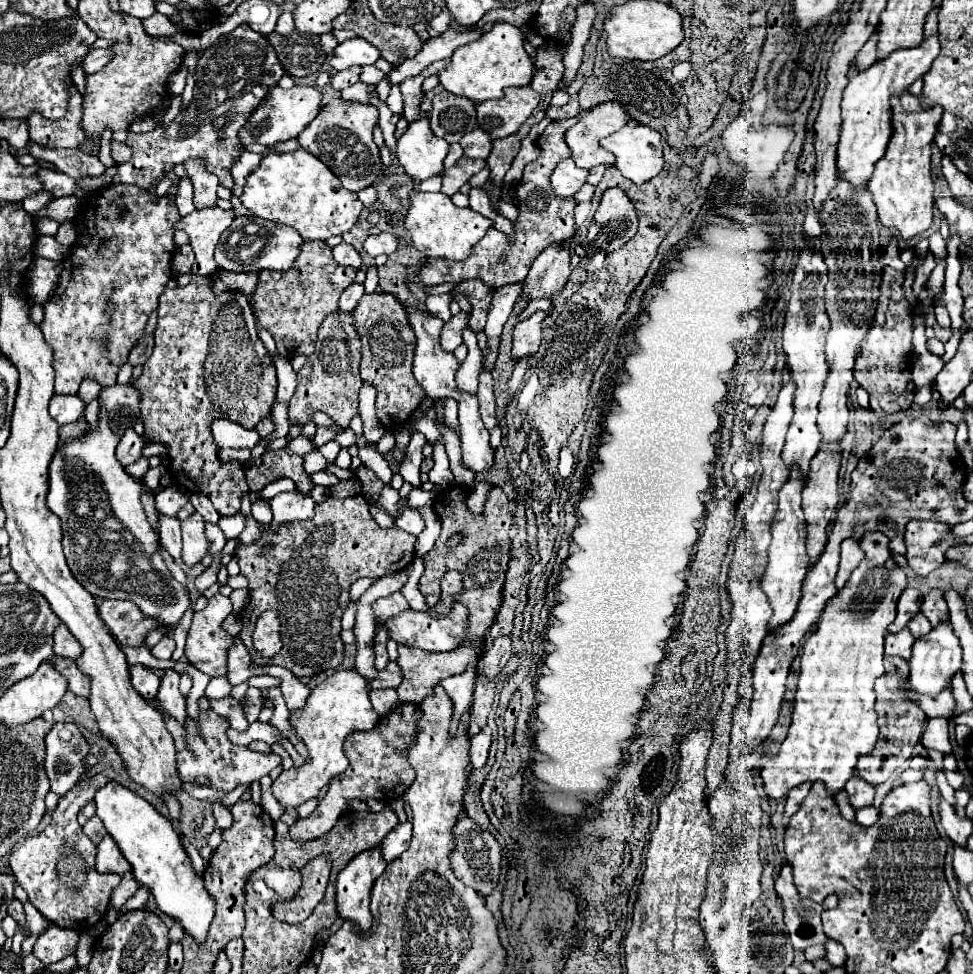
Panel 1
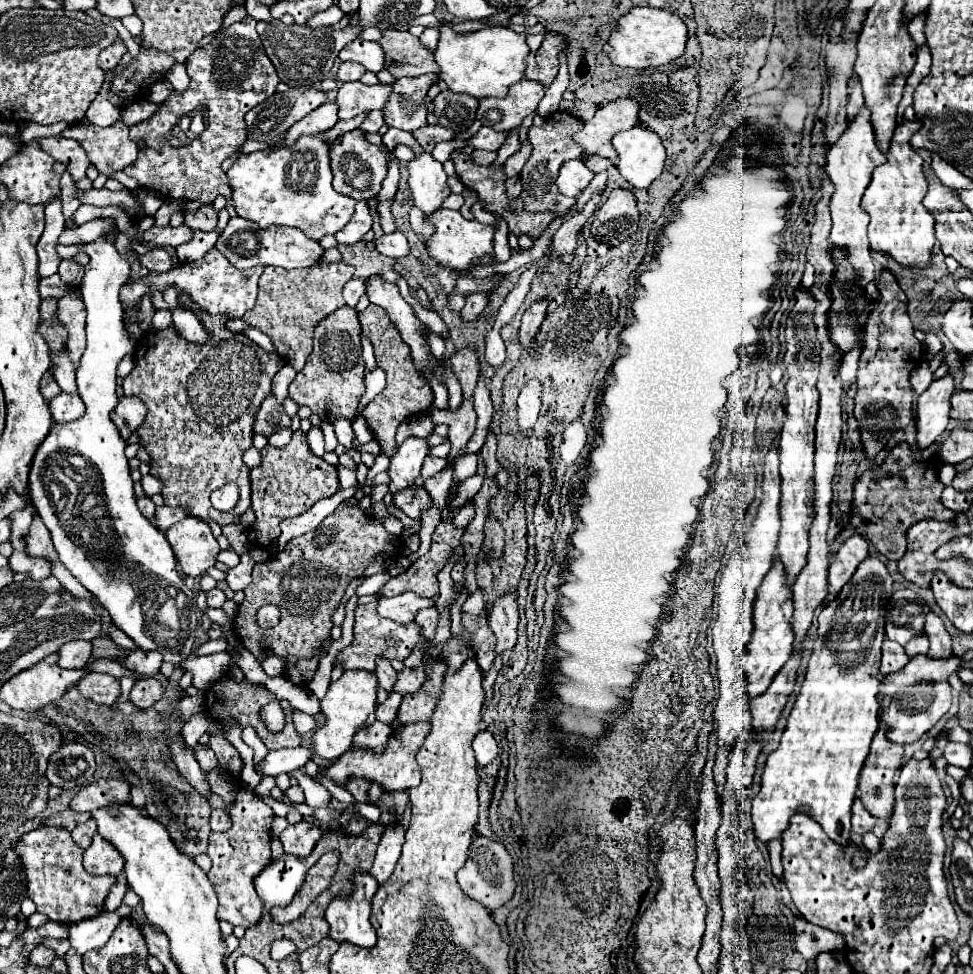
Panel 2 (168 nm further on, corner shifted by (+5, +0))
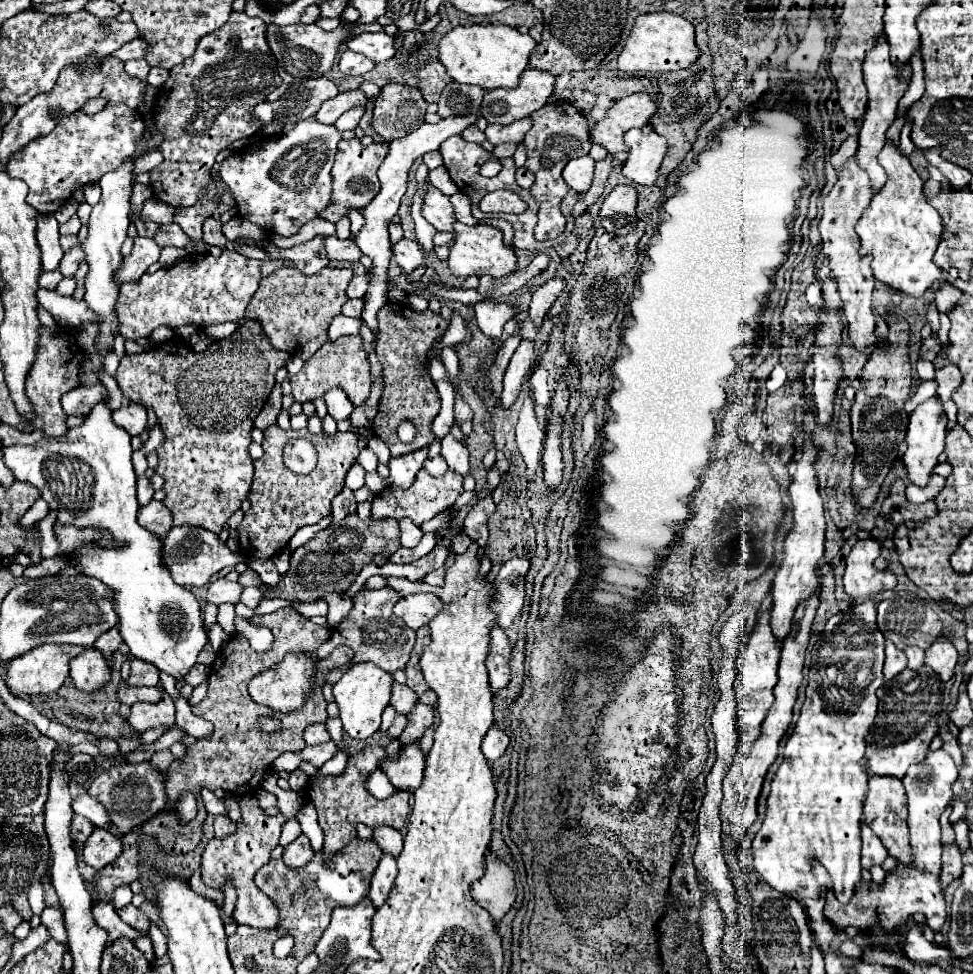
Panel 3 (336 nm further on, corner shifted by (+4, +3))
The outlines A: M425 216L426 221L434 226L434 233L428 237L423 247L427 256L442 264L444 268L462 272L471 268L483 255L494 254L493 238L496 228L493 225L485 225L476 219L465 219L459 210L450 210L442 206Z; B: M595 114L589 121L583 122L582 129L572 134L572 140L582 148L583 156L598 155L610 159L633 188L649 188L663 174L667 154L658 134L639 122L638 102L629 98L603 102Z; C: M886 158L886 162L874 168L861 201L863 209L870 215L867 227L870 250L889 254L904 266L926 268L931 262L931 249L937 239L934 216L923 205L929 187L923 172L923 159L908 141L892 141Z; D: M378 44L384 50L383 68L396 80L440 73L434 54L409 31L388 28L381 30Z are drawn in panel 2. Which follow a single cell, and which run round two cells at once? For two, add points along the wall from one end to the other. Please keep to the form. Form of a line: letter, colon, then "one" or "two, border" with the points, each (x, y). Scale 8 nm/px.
A: one
B: two, border (638, 122), (630, 128), (619, 130), (610, 139), (611, 145), (616, 152), (616, 164)
C: one
D: one

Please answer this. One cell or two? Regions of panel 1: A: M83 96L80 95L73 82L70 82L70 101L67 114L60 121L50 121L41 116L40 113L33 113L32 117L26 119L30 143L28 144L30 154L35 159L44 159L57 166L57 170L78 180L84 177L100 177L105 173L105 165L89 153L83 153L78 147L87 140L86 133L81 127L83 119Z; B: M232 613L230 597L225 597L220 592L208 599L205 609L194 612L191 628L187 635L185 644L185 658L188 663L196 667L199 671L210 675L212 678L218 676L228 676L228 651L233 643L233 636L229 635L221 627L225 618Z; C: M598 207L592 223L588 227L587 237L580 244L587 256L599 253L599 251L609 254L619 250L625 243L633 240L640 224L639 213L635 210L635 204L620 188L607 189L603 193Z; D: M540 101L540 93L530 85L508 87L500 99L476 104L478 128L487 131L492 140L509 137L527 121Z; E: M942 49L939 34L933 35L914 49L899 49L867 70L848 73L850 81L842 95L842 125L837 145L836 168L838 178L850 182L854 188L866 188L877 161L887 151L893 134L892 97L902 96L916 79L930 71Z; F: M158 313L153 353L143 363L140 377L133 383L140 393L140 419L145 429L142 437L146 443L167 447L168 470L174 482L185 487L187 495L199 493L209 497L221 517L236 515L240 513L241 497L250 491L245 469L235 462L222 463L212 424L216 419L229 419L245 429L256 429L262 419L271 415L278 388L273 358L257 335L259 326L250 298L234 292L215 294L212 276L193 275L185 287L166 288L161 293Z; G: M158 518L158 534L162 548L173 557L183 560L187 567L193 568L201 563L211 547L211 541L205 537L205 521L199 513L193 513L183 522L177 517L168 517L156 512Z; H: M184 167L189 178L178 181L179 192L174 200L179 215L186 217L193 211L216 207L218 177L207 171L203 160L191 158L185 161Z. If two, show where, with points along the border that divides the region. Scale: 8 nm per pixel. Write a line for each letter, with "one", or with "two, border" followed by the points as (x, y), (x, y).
A: two, border (30, 142), (36, 142), (48, 148), (77, 149)
B: one
C: one
D: one
E: one
F: one
G: two, border (182, 522), (180, 524), (182, 558)
H: two, border (189, 177), (193, 190), (193, 204), (196, 209)

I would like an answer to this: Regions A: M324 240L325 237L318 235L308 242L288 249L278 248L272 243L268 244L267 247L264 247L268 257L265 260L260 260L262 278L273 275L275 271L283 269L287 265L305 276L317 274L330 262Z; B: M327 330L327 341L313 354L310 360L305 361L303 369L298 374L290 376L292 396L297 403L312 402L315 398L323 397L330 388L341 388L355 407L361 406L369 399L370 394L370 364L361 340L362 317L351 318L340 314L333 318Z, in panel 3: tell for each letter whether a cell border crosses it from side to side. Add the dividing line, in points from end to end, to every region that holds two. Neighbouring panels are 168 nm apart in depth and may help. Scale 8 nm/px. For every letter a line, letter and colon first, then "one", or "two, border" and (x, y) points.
A: one
B: two, border (358, 335), (344, 334), (332, 341), (327, 341)

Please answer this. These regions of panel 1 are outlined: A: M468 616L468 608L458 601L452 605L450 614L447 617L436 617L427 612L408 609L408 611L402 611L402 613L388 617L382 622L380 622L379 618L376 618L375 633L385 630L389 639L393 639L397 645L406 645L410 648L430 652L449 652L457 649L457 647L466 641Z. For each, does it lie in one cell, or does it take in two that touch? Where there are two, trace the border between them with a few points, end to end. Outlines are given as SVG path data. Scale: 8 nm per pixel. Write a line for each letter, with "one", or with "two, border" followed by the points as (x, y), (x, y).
A: one

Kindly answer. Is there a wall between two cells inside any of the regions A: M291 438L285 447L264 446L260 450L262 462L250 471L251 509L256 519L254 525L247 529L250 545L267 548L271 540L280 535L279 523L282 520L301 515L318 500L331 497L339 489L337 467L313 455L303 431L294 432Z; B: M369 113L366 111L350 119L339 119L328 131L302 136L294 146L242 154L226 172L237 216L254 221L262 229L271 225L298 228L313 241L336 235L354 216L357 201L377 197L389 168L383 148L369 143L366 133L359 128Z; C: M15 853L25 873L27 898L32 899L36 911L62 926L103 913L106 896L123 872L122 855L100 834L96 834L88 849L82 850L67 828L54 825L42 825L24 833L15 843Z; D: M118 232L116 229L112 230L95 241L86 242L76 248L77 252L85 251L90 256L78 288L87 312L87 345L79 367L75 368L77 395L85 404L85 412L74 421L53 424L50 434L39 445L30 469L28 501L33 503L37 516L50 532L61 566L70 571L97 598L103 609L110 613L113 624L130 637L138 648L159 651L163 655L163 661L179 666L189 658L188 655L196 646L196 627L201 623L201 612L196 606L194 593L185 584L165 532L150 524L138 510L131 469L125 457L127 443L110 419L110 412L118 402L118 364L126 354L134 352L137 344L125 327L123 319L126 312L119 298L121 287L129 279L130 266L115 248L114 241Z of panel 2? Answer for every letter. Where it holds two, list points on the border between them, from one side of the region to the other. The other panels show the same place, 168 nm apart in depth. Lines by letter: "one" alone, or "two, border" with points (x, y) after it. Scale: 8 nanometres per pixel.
A: one
B: two, border (358, 128), (343, 131), (328, 147), (333, 188), (337, 192), (349, 196), (356, 201)
C: two, border (83, 850), (82, 866), (90, 874), (116, 876)
D: one

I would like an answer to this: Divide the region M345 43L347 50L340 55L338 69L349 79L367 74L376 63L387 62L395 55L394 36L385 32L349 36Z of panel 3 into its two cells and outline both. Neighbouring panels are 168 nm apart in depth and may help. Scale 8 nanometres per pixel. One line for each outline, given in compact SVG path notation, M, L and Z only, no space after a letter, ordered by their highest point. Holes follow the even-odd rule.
M365 32L358 36L349 36L345 43L347 49L364 54L377 64L387 62L395 55L394 36L385 34L385 32Z
M351 49L343 50L339 58L339 70L349 79L354 76L363 76L367 74L370 70L373 70L376 63L372 62L370 58L360 54L358 52L353 52Z

